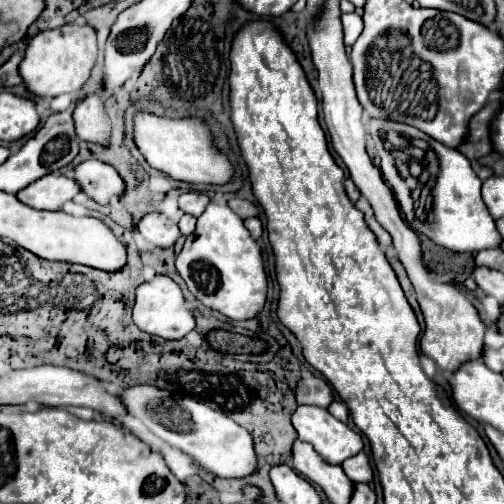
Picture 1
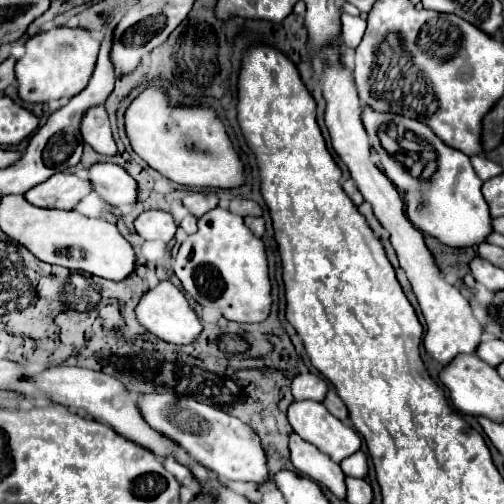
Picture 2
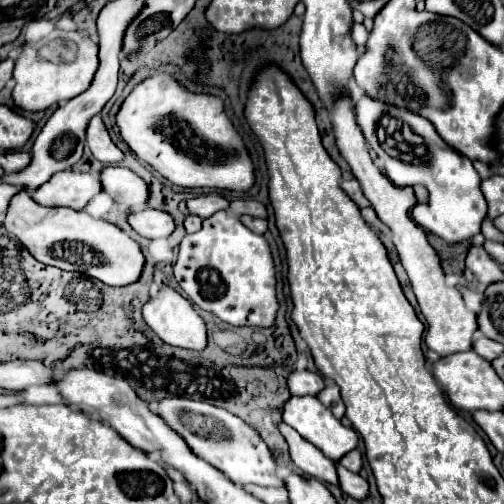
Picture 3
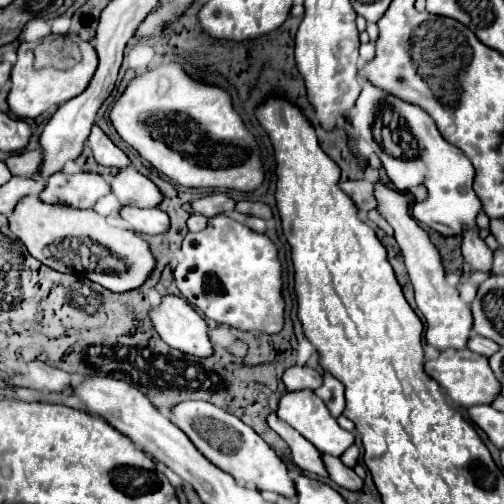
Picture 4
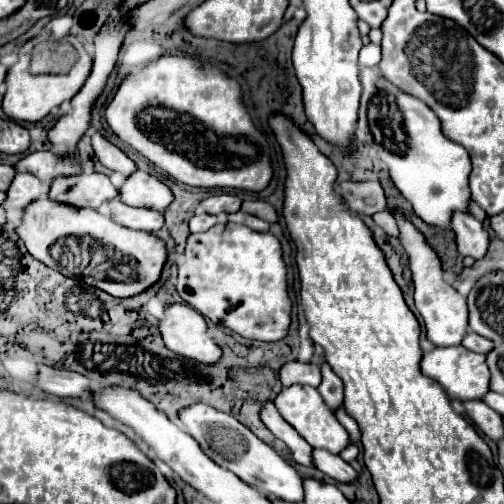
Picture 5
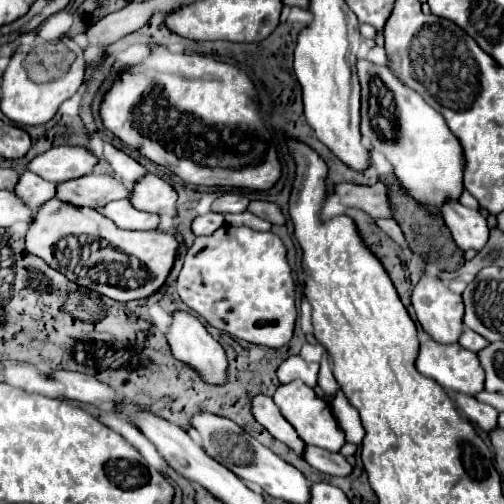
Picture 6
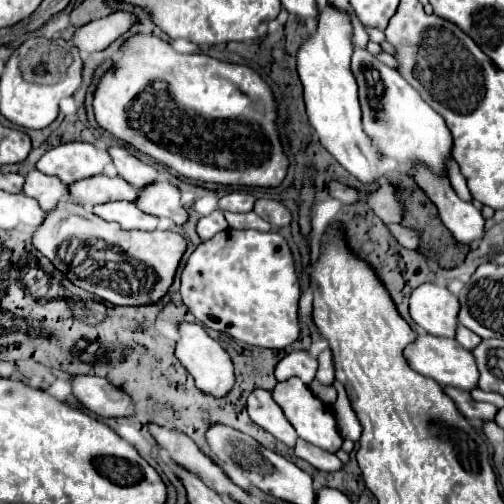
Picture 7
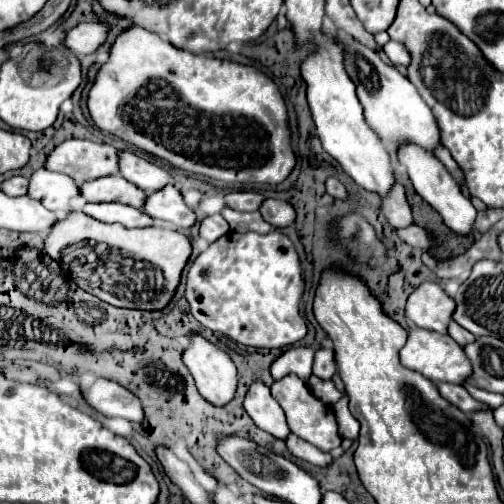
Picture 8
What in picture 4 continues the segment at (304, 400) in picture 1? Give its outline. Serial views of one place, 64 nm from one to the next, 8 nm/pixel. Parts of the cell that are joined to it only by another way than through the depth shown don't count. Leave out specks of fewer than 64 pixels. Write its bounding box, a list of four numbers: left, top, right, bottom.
[282,366,322,392]

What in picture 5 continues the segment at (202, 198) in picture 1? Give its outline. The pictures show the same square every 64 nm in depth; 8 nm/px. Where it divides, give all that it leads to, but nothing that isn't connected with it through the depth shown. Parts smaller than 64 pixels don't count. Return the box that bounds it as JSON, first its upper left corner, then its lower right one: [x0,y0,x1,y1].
[200,194,238,216]

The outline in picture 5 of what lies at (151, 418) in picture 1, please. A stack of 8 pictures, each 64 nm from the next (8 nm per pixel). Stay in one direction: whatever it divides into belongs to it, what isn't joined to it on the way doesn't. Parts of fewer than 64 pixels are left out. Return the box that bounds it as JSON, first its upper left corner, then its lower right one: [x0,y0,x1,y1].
[178,402,302,502]

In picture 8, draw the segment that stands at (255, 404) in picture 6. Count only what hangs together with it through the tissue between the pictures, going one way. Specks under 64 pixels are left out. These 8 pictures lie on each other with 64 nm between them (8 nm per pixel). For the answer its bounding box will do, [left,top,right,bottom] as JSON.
[244,380,290,440]

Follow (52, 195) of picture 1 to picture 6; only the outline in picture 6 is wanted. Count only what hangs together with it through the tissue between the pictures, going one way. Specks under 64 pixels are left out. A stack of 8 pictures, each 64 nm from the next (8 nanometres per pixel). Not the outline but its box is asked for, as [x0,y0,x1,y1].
[56,174,128,208]

